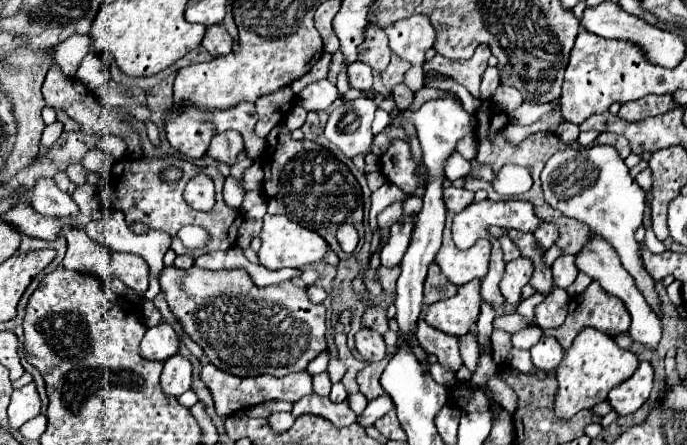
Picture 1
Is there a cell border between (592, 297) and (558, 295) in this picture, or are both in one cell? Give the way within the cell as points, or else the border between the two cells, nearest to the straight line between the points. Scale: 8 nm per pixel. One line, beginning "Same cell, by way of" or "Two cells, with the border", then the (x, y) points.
Two cells, with the border (543, 330), (560, 327), (560, 325), (564, 323), (569, 309), (569, 300), (571, 300), (571, 298)

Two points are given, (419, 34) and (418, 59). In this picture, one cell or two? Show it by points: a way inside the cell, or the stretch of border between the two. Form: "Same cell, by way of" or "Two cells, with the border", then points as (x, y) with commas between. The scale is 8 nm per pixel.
Same cell, by way of (414, 46)

